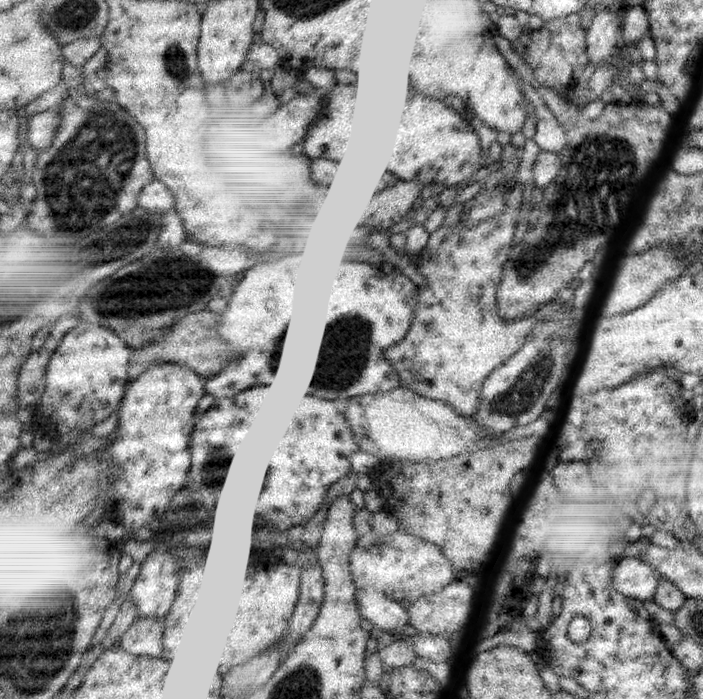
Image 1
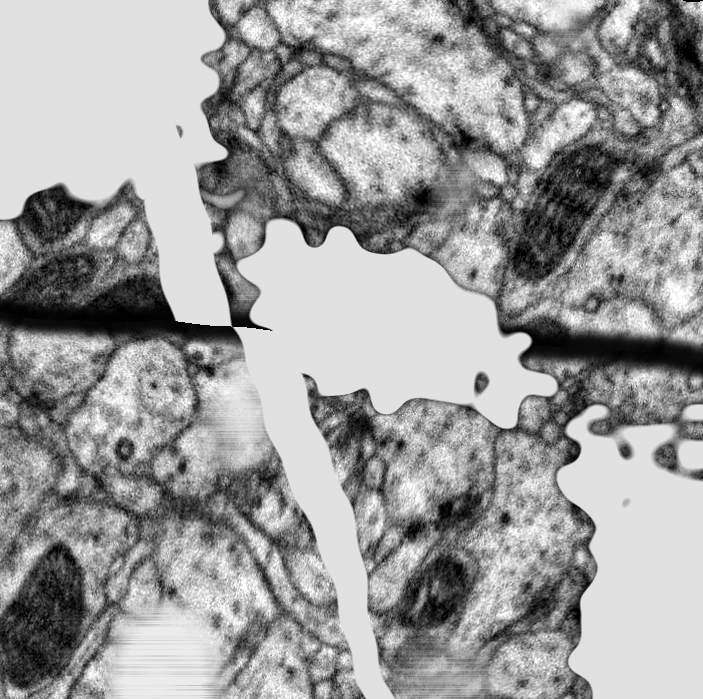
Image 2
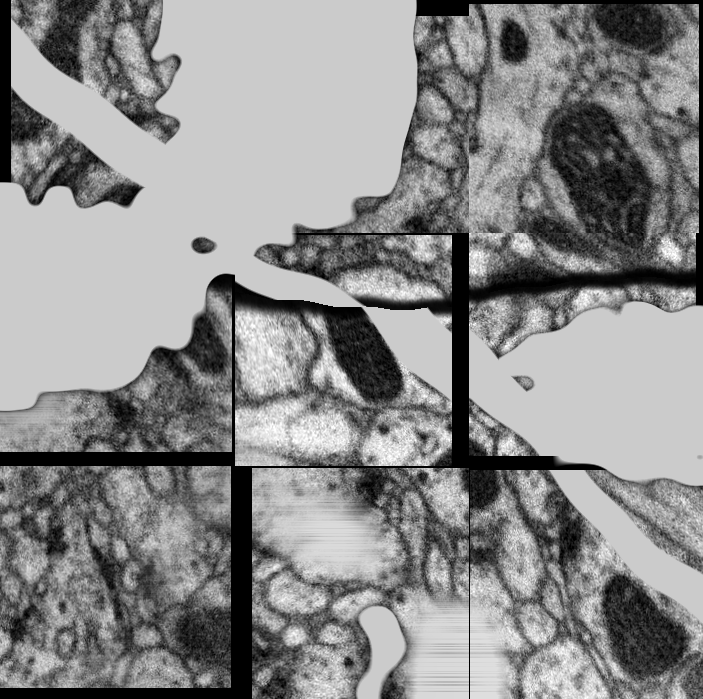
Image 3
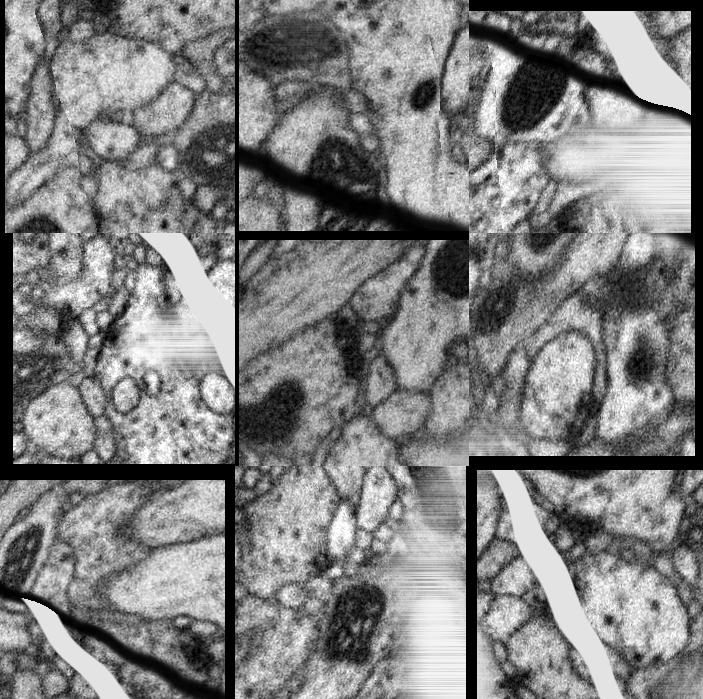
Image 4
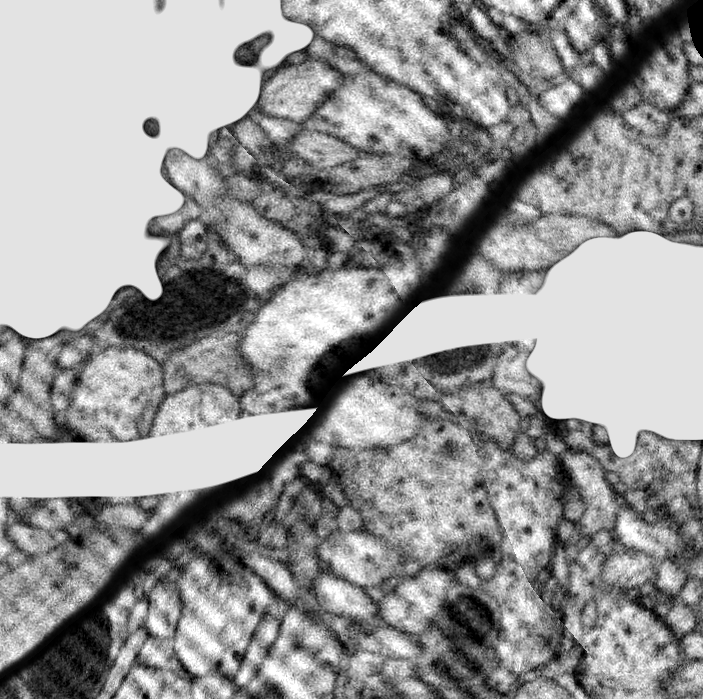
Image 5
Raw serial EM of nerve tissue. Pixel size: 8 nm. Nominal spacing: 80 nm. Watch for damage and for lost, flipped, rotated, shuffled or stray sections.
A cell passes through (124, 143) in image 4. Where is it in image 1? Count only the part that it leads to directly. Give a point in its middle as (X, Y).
(383, 613)

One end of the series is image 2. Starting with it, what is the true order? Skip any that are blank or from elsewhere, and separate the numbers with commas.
2, 5, 1, 3, 4

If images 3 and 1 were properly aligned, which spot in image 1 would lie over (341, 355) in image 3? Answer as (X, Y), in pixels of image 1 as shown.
(366, 356)

